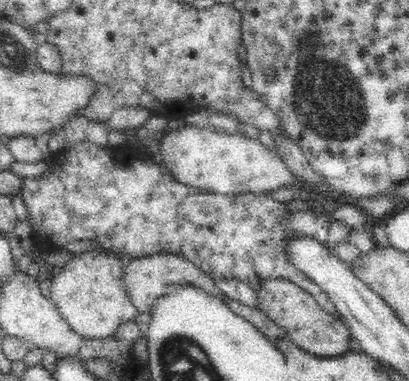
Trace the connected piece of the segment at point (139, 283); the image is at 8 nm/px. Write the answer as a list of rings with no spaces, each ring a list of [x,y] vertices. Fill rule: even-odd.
[[[154,254],[141,258],[131,259],[123,273],[125,289],[128,290],[130,301],[140,313],[150,313],[157,299],[169,293],[169,285],[195,286],[204,290],[210,297],[221,301],[226,299],[225,293],[217,288],[216,280],[210,274],[204,273],[194,262],[176,254]]]

